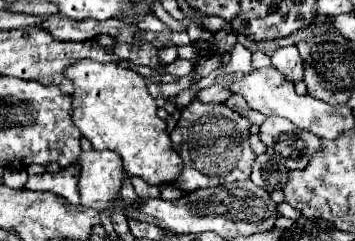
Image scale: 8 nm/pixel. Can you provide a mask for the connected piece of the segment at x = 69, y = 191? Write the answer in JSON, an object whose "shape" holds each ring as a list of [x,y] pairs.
{"shape":[[[72,164],[68,168],[62,168],[56,174],[42,174],[42,176],[30,176],[26,182],[28,190],[48,190],[58,196],[62,196],[70,204],[80,204],[78,196],[78,166]]]}

